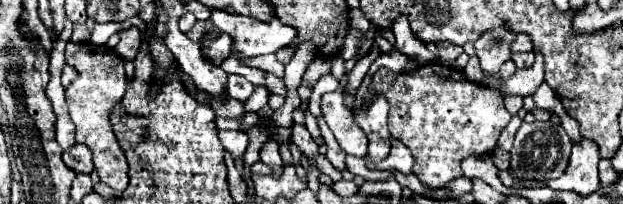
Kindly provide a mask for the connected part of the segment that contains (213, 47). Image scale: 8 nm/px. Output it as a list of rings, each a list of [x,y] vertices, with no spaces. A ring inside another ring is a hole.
[[[222,33],[216,41],[202,41],[202,53],[214,61],[216,65],[222,63],[222,59],[226,59],[230,55],[230,45],[232,45],[232,37]]]

